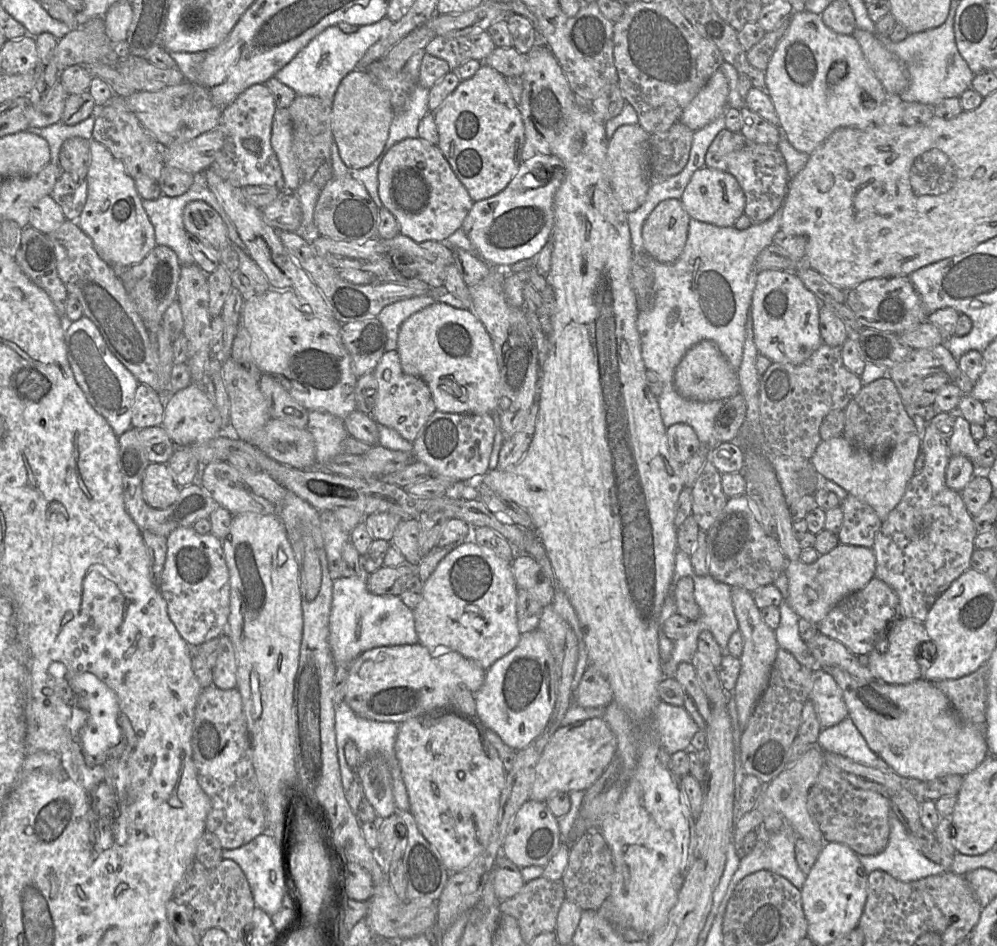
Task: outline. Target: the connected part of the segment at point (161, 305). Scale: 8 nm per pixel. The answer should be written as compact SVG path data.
M156 245L140 263L126 268L119 276L126 292L135 303L148 333L151 328L162 325L165 311L177 300L180 268L181 264L173 250L167 246Z

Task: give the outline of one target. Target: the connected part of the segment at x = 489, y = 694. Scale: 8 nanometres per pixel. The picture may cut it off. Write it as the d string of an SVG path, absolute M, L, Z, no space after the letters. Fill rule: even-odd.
M538 630L521 634L517 646L490 666L482 687L475 693L477 716L486 729L496 732L509 747L522 750L545 729L558 695L555 659Z

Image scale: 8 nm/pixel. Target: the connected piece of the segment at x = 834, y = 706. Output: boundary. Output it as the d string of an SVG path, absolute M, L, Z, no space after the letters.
M822 668L813 670L813 687L809 701L814 705L822 729L834 726L849 717L842 690L833 676Z

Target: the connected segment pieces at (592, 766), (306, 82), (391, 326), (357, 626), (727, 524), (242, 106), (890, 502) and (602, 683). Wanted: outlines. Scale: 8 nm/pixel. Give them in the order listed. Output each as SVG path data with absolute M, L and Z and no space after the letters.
M602 717L560 727L545 746L536 765L529 799L546 801L556 792L585 791L603 774L617 750L617 738Z
M384 17L374 24L359 26L352 34L344 33L337 25L330 26L312 39L274 78L293 89L297 95L333 99L341 81L358 68L366 51L385 36L393 24L388 17Z
M417 296L400 300L384 307L377 315L377 319L386 331L385 352L397 349L399 329L407 318L435 303L438 303L438 300L432 296Z
M362 570L360 575L333 580L328 643L337 667L348 667L360 654L373 648L419 642L413 610L399 596L369 592L366 586L368 575Z
M746 495L728 499L717 520L707 530L707 549L708 575L718 582L744 588L752 594L760 587L773 584L778 575L784 573L788 562L777 539L768 536L756 520Z
M254 84L222 109L218 129L224 133L224 144L210 167L235 187L273 186L286 191L282 170L271 145L272 123L277 107L265 84Z
M912 434L884 456L858 449L841 435L821 441L810 462L821 479L836 483L848 494L868 504L879 519L884 521L902 499L909 481L914 476L914 463L919 453L920 438L917 434Z
M589 665L573 691L573 704L591 708L607 706L612 701L609 682L596 667Z

